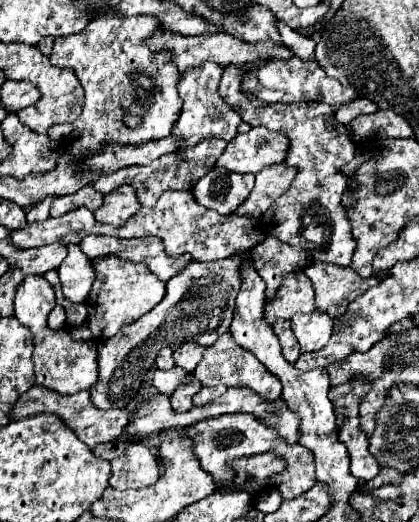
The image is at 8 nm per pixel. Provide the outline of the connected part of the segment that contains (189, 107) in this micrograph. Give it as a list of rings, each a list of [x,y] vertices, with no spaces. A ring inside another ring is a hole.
[[[204,62],[202,66],[196,66],[192,70],[186,70],[180,76],[180,84],[178,84],[178,94],[184,100],[182,106],[182,114],[172,130],[172,136],[182,138],[182,148],[180,150],[188,150],[194,148],[198,142],[202,142],[204,138],[222,138],[226,142],[230,142],[236,134],[238,134],[238,124],[242,122],[240,114],[236,110],[232,110],[232,106],[228,106],[222,96],[218,94],[218,84],[222,78],[224,68],[216,62]]]

